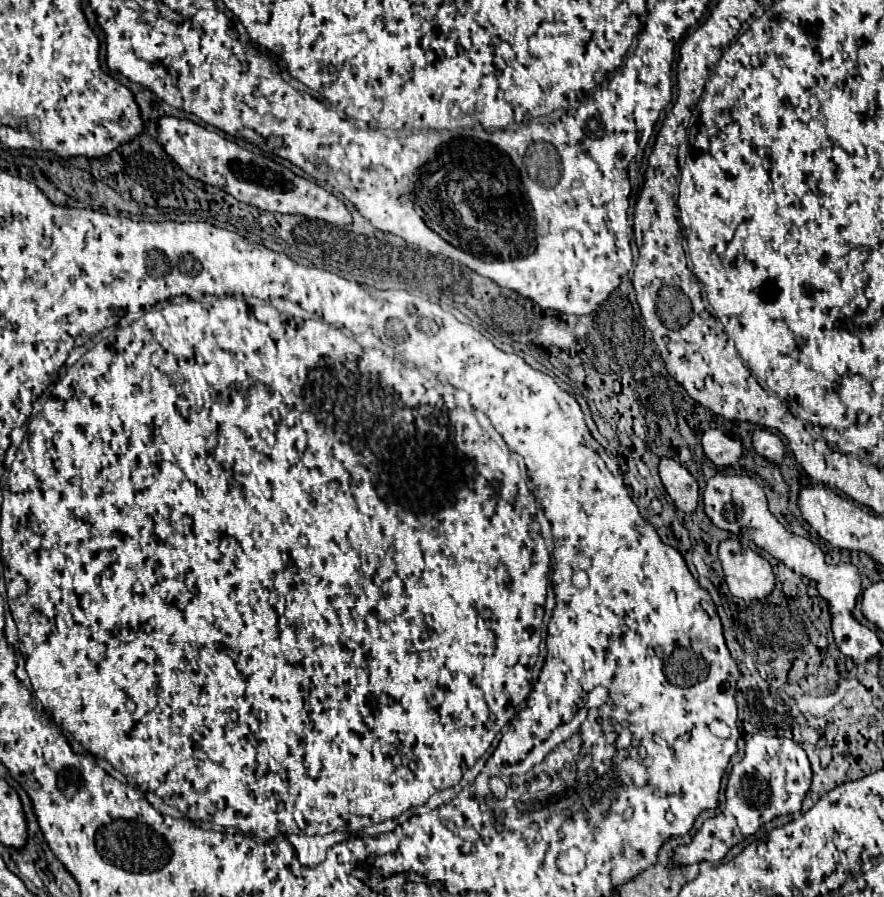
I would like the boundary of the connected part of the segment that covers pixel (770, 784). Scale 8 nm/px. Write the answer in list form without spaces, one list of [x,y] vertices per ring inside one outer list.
[[[760,734],[752,736],[746,742],[744,758],[732,766],[726,788],[726,808],[718,816],[704,820],[690,844],[672,848],[672,866],[682,868],[702,860],[722,860],[734,844],[756,834],[762,824],[782,814],[800,812],[802,800],[810,790],[810,780],[810,760],[800,744],[790,738],[766,738]]]

